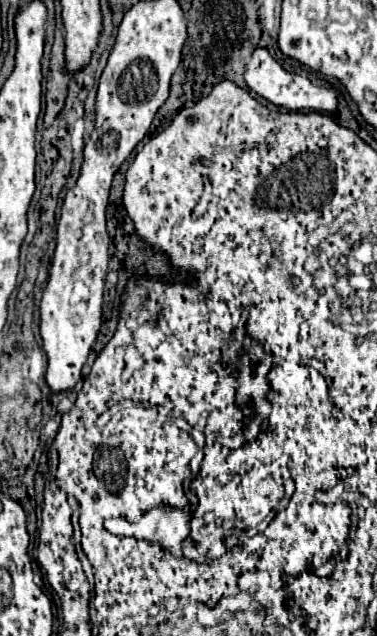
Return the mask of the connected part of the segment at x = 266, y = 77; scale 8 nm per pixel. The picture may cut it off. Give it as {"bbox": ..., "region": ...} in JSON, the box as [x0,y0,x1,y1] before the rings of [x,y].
{"bbox":[244,48,338,112],"region":[[[256,48],[246,72],[244,72],[246,84],[250,86],[250,90],[254,90],[258,96],[266,98],[268,102],[276,104],[276,106],[284,106],[288,110],[312,110],[312,112],[334,112],[338,108],[338,96],[332,88],[324,88],[324,86],[316,86],[312,84],[308,78],[300,76],[300,74],[292,74],[286,72],[270,54],[266,48]]]}

